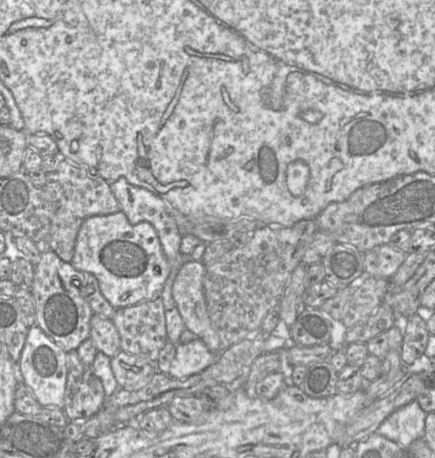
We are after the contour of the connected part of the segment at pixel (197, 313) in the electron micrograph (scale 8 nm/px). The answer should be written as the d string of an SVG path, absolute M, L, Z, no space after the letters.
M186 261L175 278L172 295L186 330L201 339L211 352L220 354L222 344L207 311L204 275L201 261Z

